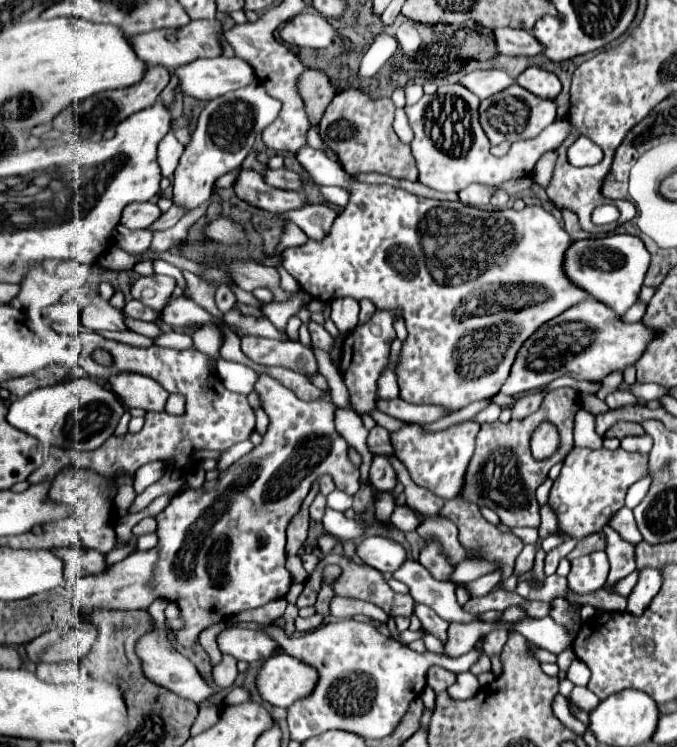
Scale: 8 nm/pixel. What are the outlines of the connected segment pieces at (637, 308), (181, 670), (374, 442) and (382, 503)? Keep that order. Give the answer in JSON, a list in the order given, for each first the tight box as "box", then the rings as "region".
[{"box":[623,301,647,323],"region":[[[637,301],[637,303],[623,315],[623,319],[629,321],[629,323],[633,323],[633,321],[641,321],[641,317],[645,315],[645,311],[647,311],[647,303]]]},{"box":[137,599,213,705],"region":[[[157,599],[157,601],[149,607],[149,613],[153,615],[153,619],[157,619],[157,631],[153,631],[153,633],[149,633],[149,635],[143,635],[143,637],[139,639],[137,655],[139,655],[139,659],[143,661],[143,671],[145,671],[145,675],[147,675],[149,679],[153,679],[155,683],[159,683],[159,685],[163,685],[163,687],[175,691],[177,695],[181,695],[181,697],[185,697],[185,699],[195,701],[195,703],[199,705],[203,699],[211,697],[213,691],[211,691],[209,685],[199,677],[195,665],[193,665],[187,657],[179,655],[179,653],[171,647],[171,643],[169,643],[169,639],[167,639],[165,617],[163,617],[163,611],[165,611],[167,605],[169,605],[167,599]]]},{"box":[367,425,395,455],"region":[[[375,425],[371,431],[369,431],[369,439],[367,439],[367,449],[369,453],[373,455],[395,455],[395,449],[391,445],[391,437],[389,437],[389,431]]]},{"box":[375,493,395,523],"region":[[[381,493],[381,499],[375,505],[375,521],[377,523],[387,523],[390,520],[391,513],[395,509],[395,499],[389,493]]]}]

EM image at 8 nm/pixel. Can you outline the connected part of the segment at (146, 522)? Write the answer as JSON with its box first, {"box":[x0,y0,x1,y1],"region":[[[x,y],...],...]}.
{"box":[135,519,157,537],"region":[[[143,519],[135,525],[135,537],[139,535],[147,535],[147,533],[155,533],[157,531],[157,521],[155,519]]]}

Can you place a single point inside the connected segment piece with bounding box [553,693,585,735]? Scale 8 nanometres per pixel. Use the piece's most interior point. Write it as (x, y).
(560, 705)

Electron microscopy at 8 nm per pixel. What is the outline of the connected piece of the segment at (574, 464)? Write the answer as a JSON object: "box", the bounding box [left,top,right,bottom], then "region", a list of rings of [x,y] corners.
{"box":[549,449,647,539],"region":[[[573,449],[567,455],[561,475],[555,479],[549,505],[559,517],[559,527],[565,535],[573,539],[587,537],[601,531],[607,521],[623,507],[625,493],[631,483],[641,479],[647,473],[647,455],[627,453],[623,449]]]}

